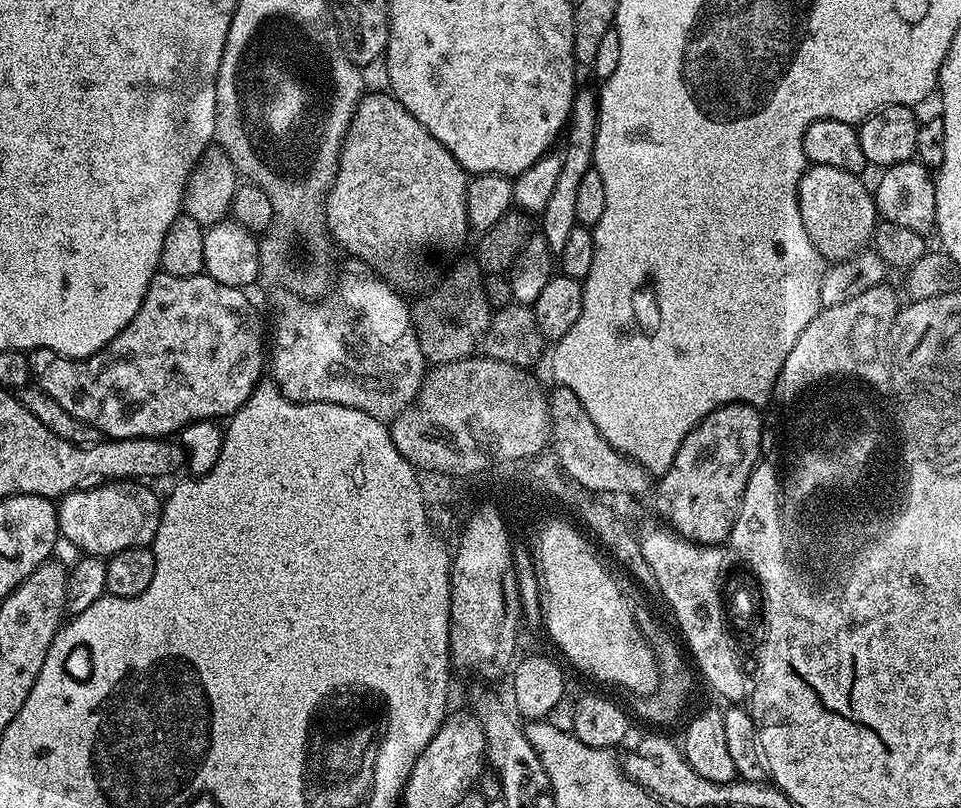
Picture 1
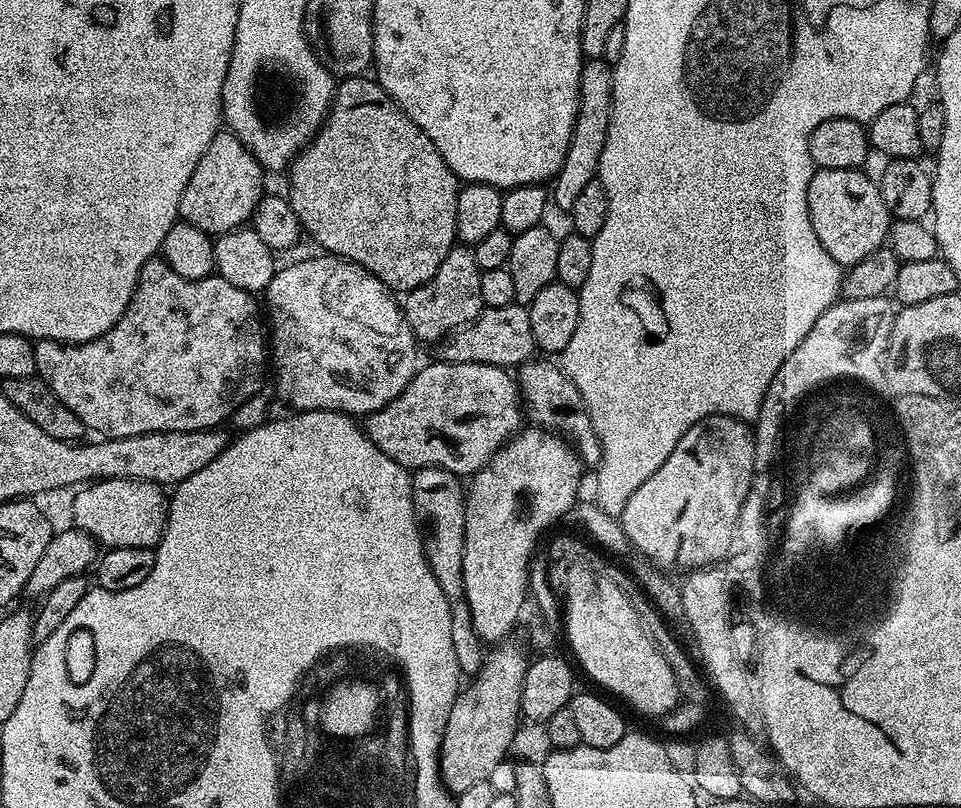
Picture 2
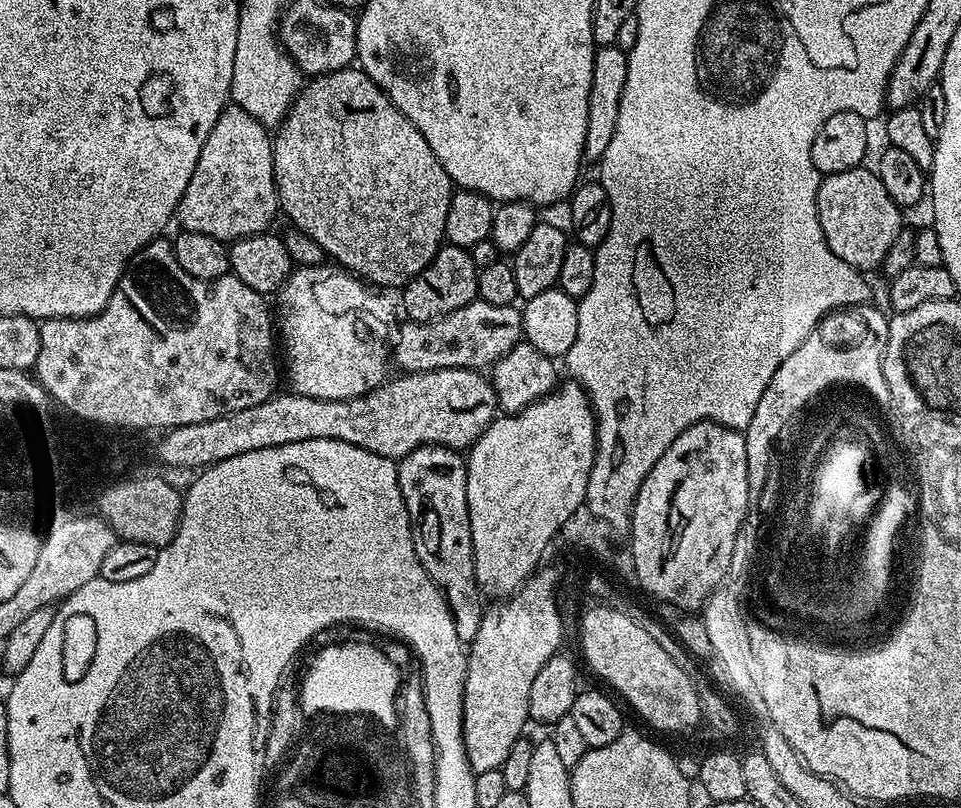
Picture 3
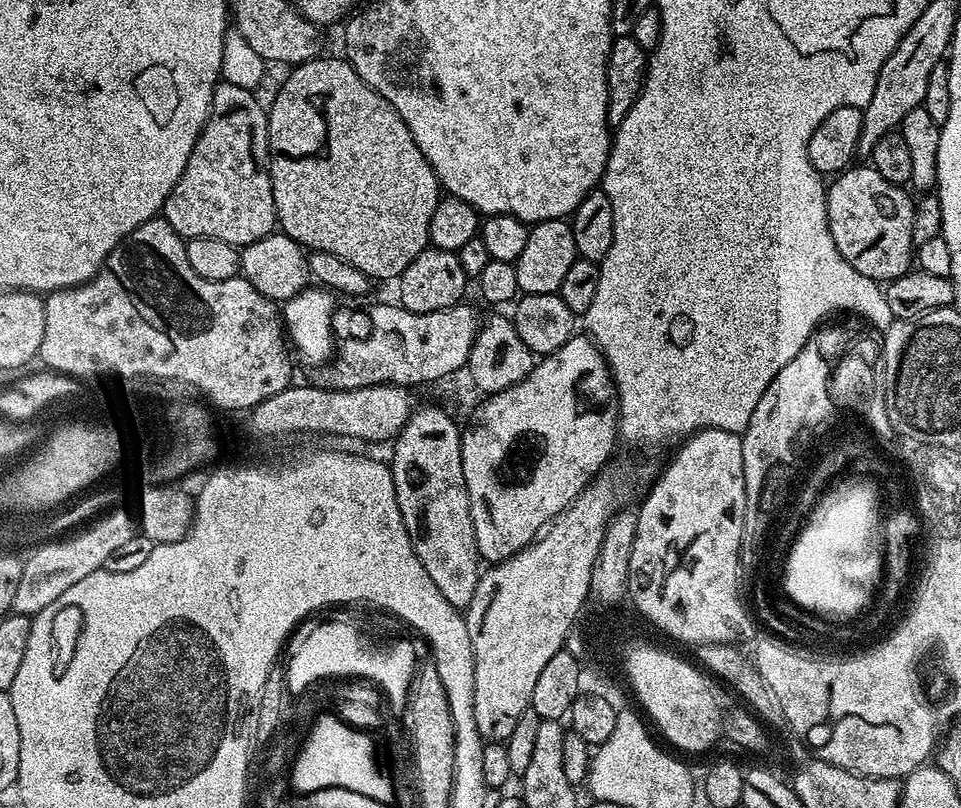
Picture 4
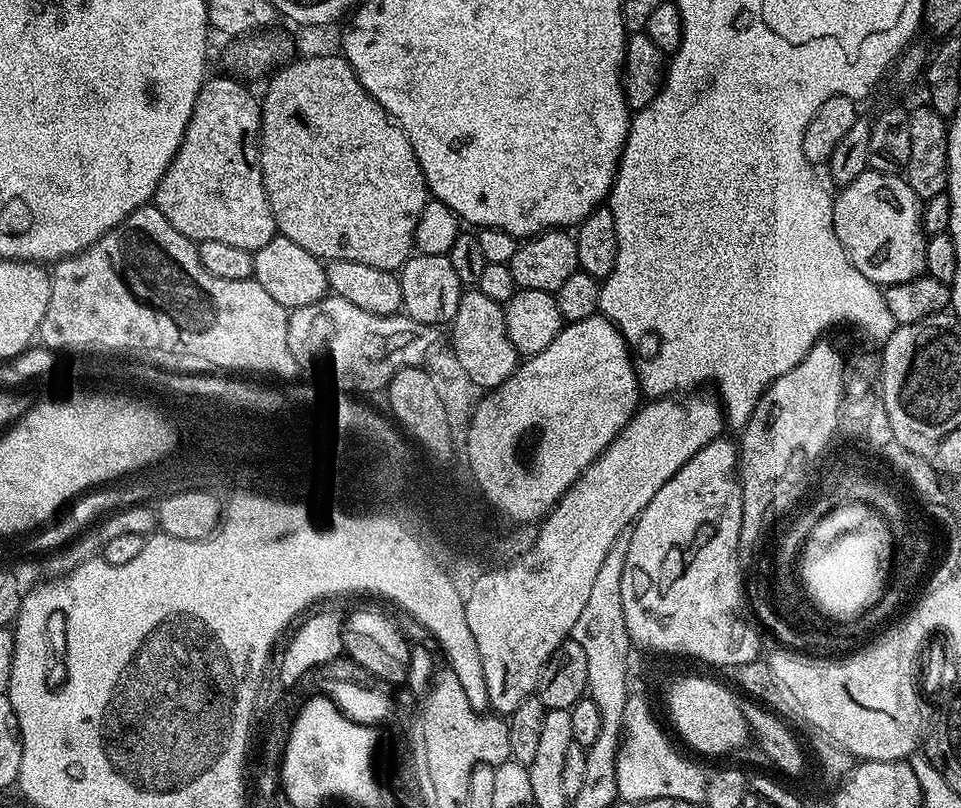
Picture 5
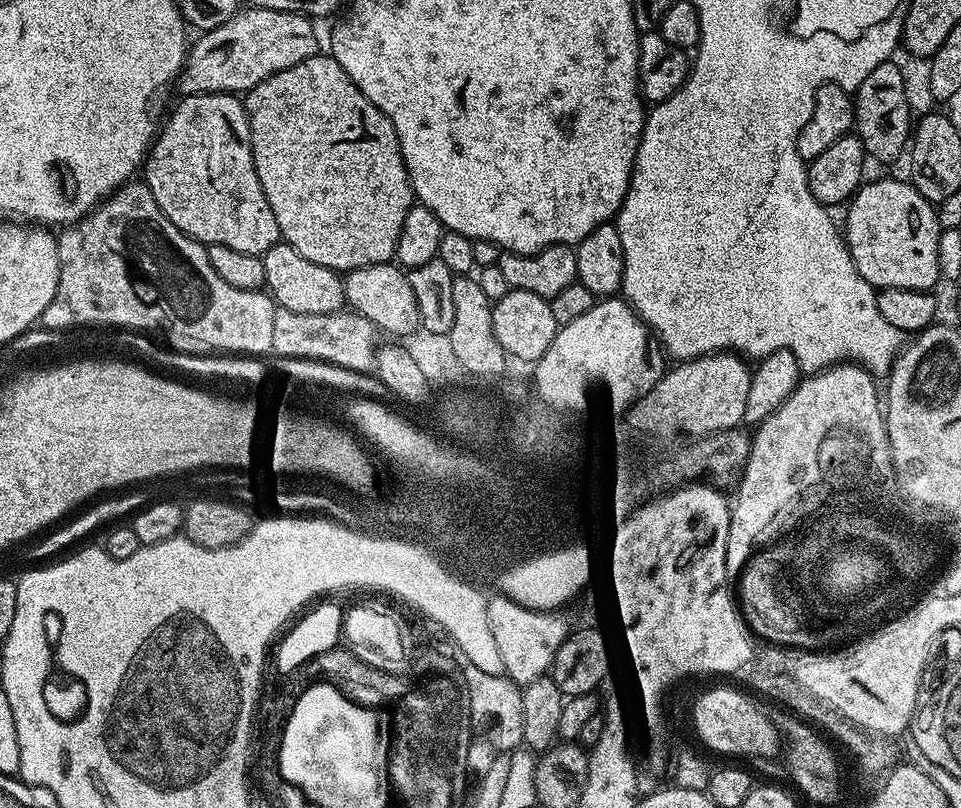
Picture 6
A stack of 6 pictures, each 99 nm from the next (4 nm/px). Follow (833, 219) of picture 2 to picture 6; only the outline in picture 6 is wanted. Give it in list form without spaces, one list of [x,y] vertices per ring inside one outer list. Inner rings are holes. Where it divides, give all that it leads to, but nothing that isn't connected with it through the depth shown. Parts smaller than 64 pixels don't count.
[[[907,179],[872,180],[860,185],[859,190],[847,201],[848,213],[842,220],[842,235],[848,252],[858,266],[858,274],[866,278],[872,287],[909,288],[910,290],[932,290],[942,277],[938,266],[938,240],[941,234],[937,209]]]

